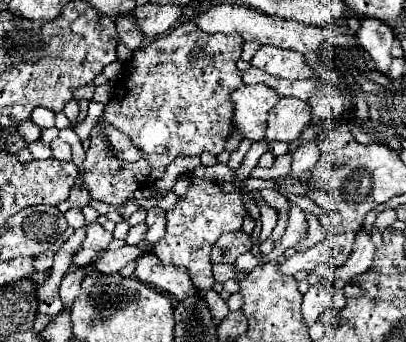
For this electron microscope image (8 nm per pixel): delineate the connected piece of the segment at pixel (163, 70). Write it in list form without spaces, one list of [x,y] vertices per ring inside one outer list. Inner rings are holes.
[[[187,19],[179,27],[171,29],[167,35],[161,35],[143,47],[133,51],[129,59],[129,69],[117,79],[121,89],[115,89],[113,99],[105,105],[103,115],[97,119],[95,127],[91,129],[91,143],[87,149],[87,159],[83,163],[83,175],[79,187],[89,191],[93,199],[103,201],[107,205],[119,205],[127,195],[137,189],[153,185],[157,179],[163,177],[165,167],[183,155],[201,155],[211,153],[219,155],[225,151],[225,141],[231,131],[233,119],[233,101],[231,93],[243,85],[241,71],[237,69],[237,61],[241,57],[243,37],[233,37],[225,33],[201,33],[193,19]],[[105,125],[113,125],[121,133],[125,133],[133,147],[137,147],[143,155],[139,161],[129,163],[119,157],[109,147],[109,139],[105,135]]]

